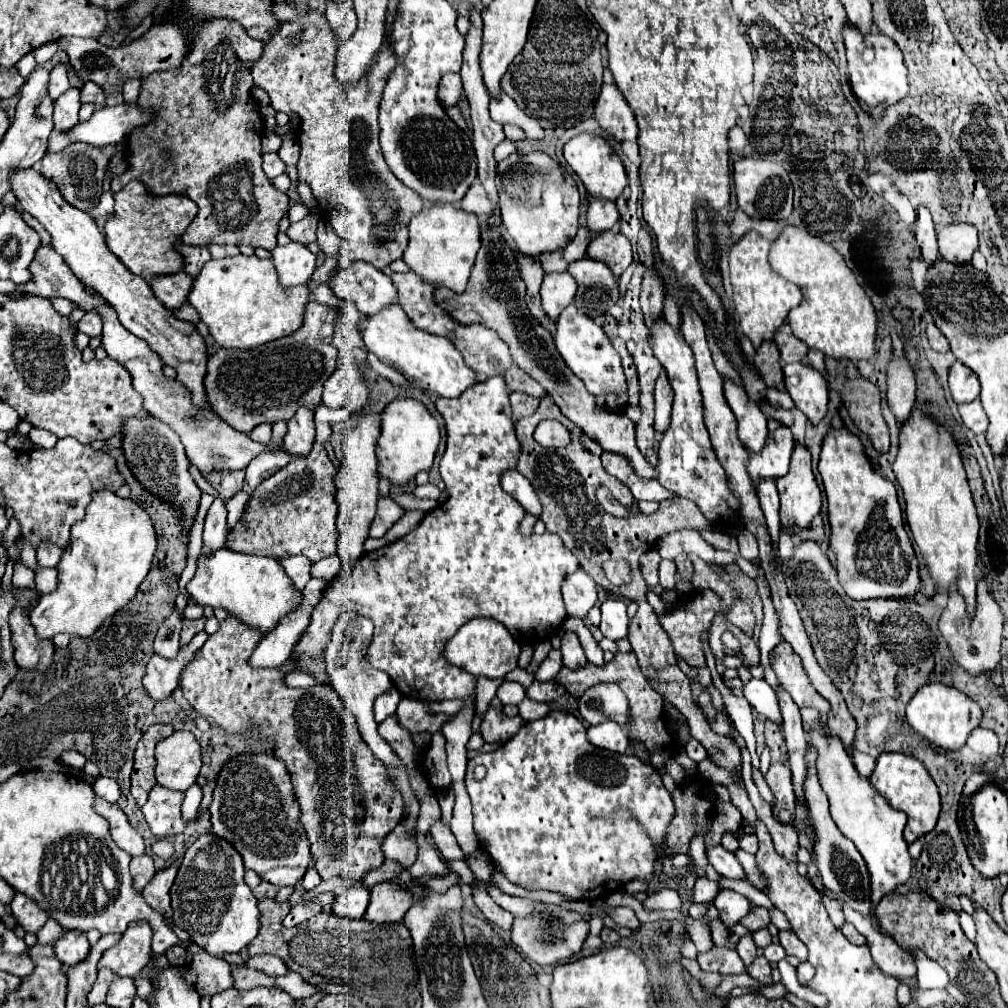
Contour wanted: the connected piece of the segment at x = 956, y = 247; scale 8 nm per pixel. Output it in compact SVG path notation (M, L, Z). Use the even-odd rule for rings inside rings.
M956 223L938 231L938 247L942 259L954 265L966 265L972 261L974 251L978 249L978 235L972 225Z

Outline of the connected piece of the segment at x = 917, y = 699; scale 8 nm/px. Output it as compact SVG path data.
M926 683L914 693L910 703L906 705L906 721L910 723L910 727L928 741L932 741L934 745L950 751L960 749L966 743L966 737L970 735L972 729L980 725L980 719L982 719L980 705L972 701L966 693L944 683Z

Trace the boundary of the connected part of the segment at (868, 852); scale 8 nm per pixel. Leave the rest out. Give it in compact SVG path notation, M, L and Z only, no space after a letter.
M810 729L808 735L810 745L818 751L818 781L824 793L828 795L830 815L840 833L850 839L864 857L870 873L870 901L876 907L884 895L892 893L898 885L910 879L912 857L908 853L908 843L902 837L902 831L906 827L906 815L902 811L892 809L890 803L886 803L886 799L878 795L872 783L856 771L850 755L846 753L838 737L832 737L818 729Z

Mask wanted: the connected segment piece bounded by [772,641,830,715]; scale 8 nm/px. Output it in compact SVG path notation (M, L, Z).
M782 641L772 649L772 669L780 681L780 685L790 693L792 701L798 707L814 707L820 711L820 715L826 715L830 711L830 703L814 691L798 655L794 655L790 643Z

